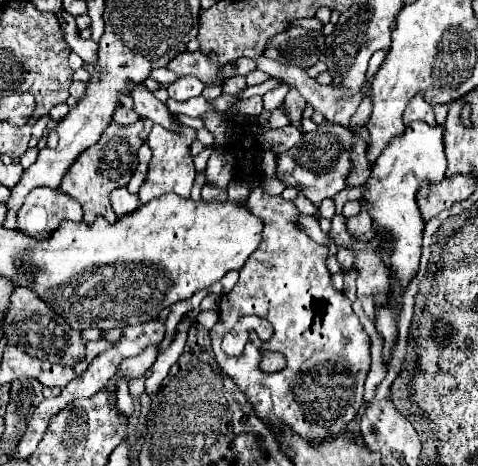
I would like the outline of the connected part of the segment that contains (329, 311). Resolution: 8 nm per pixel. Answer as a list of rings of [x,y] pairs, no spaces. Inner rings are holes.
[[[241,132],[231,152],[251,190],[243,204],[263,220],[265,228],[257,252],[239,270],[239,282],[231,292],[223,294],[225,302],[219,304],[219,320],[211,328],[215,360],[243,388],[259,418],[269,426],[287,422],[305,438],[333,438],[345,430],[347,422],[343,420],[353,420],[363,406],[363,384],[371,366],[369,336],[351,310],[351,302],[331,284],[331,272],[325,266],[327,246],[313,242],[301,230],[297,224],[299,210],[291,200],[265,194],[255,164],[259,142],[251,134]],[[245,314],[269,320],[273,336],[261,348],[253,348],[253,352],[247,348],[241,356],[227,356],[221,350],[221,340],[235,326],[237,318]],[[263,350],[283,354],[287,366],[273,374],[263,372],[259,366]]]

